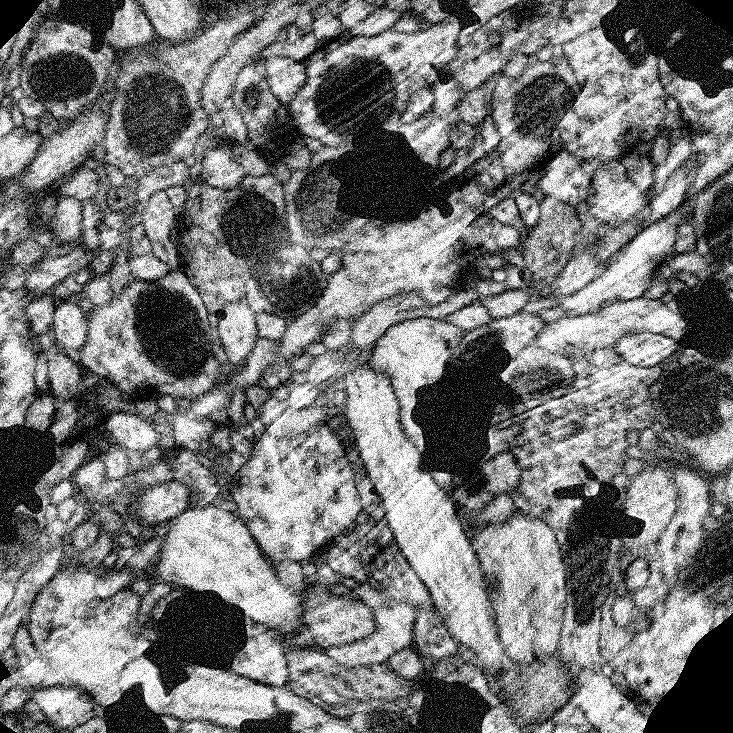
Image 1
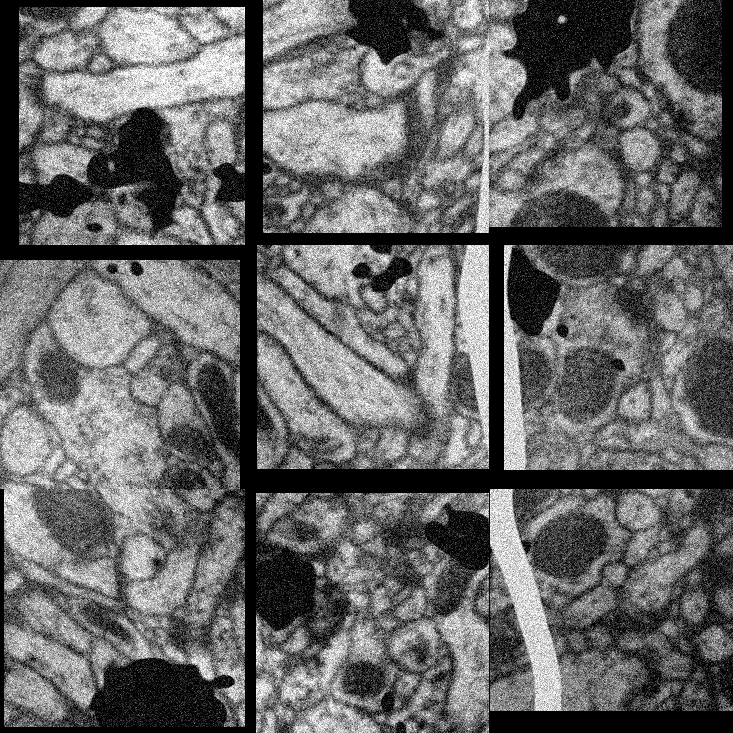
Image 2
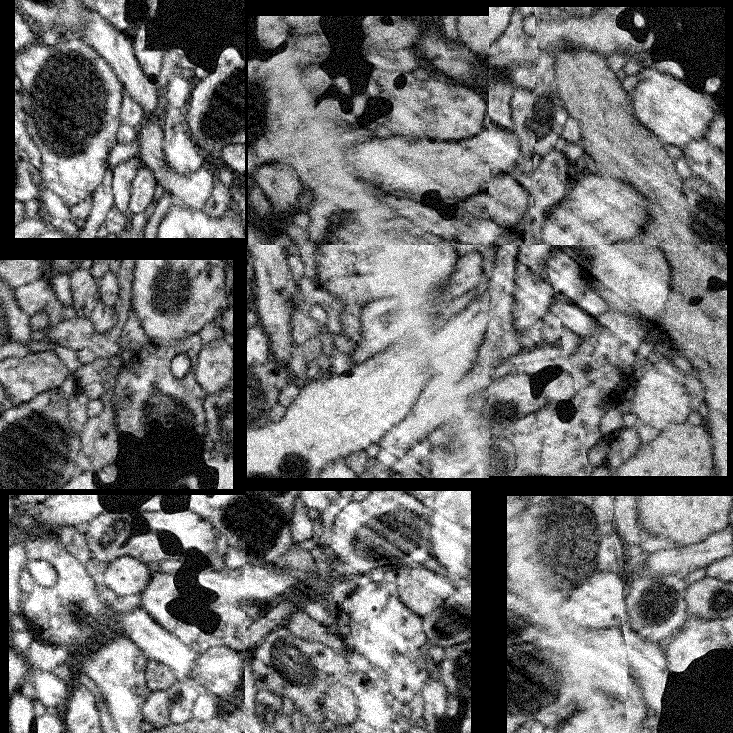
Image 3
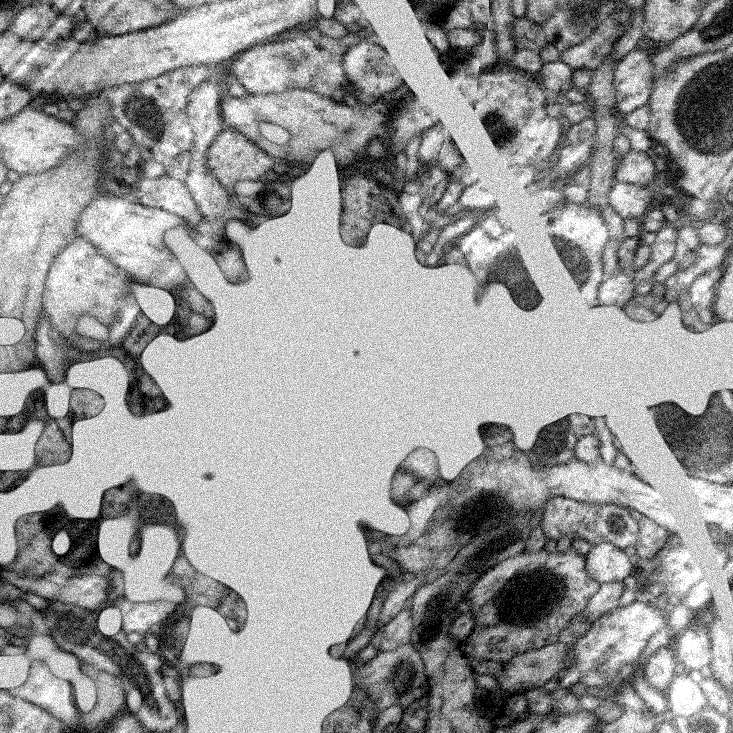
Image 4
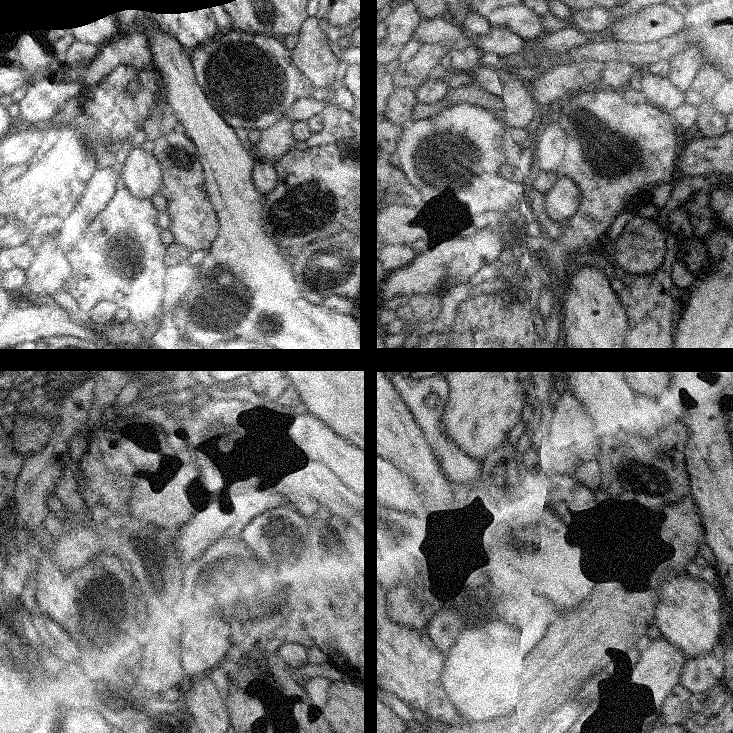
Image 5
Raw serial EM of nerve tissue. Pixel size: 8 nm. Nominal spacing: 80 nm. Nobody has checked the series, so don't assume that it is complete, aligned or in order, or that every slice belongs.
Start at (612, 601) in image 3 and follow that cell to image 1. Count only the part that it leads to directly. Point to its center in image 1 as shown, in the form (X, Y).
(642, 350)

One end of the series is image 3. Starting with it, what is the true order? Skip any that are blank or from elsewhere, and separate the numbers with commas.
3, 5, 4, 2, 1

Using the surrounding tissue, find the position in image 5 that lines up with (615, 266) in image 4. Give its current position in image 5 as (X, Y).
(427, 104)

